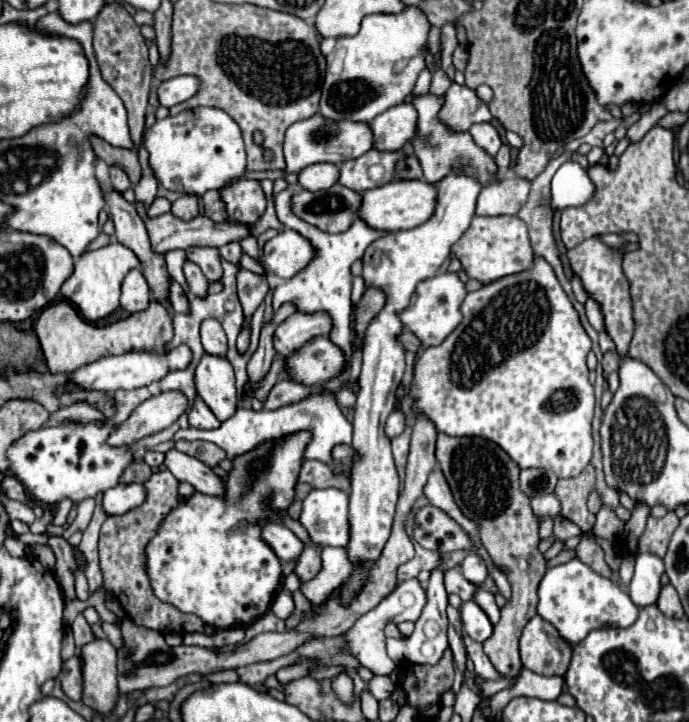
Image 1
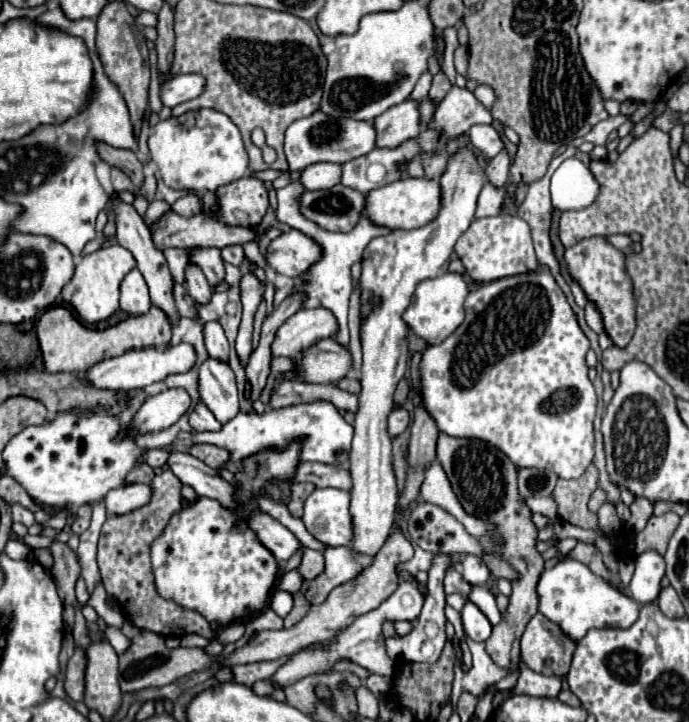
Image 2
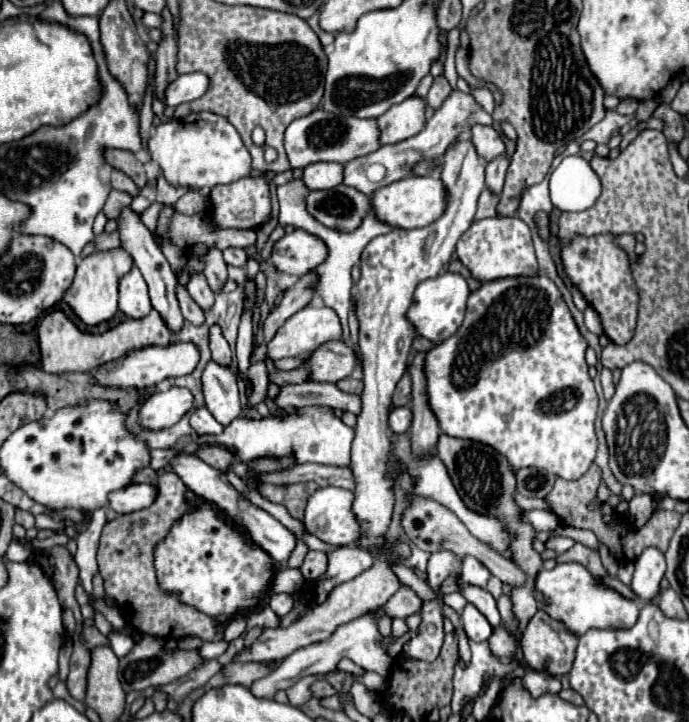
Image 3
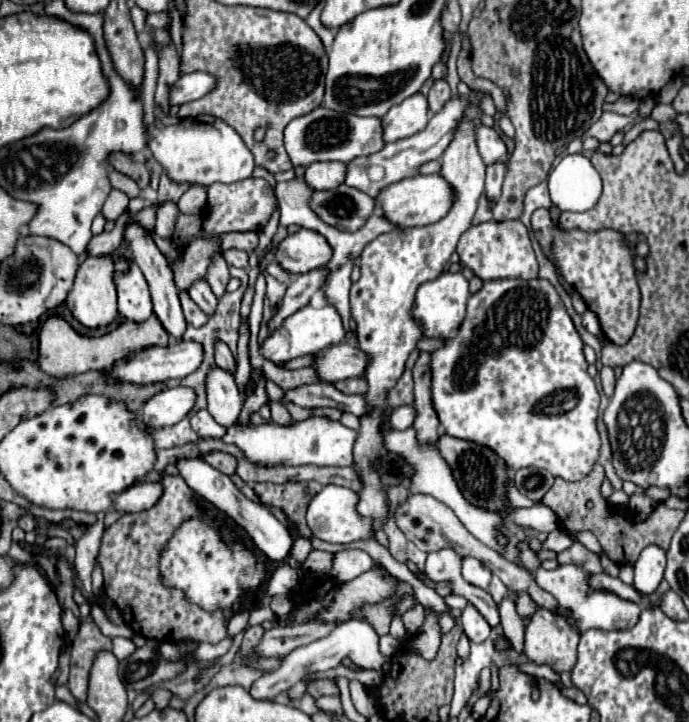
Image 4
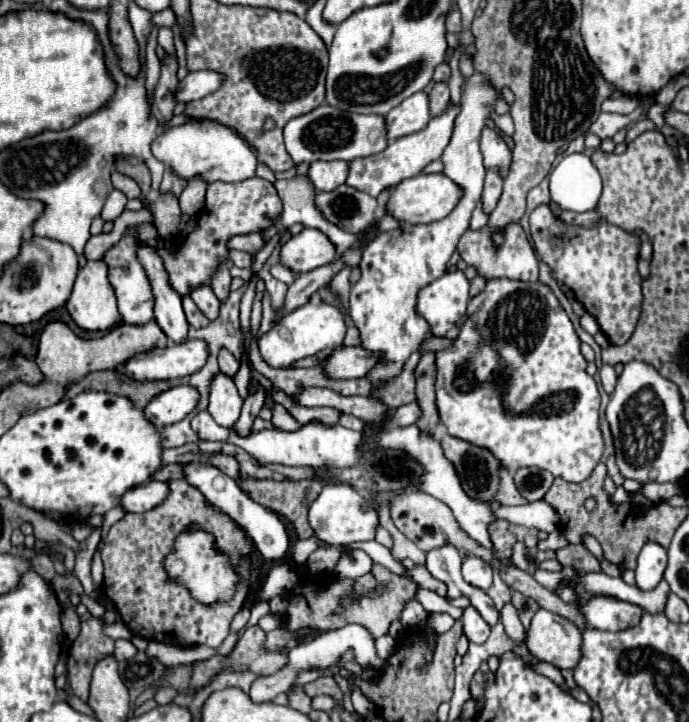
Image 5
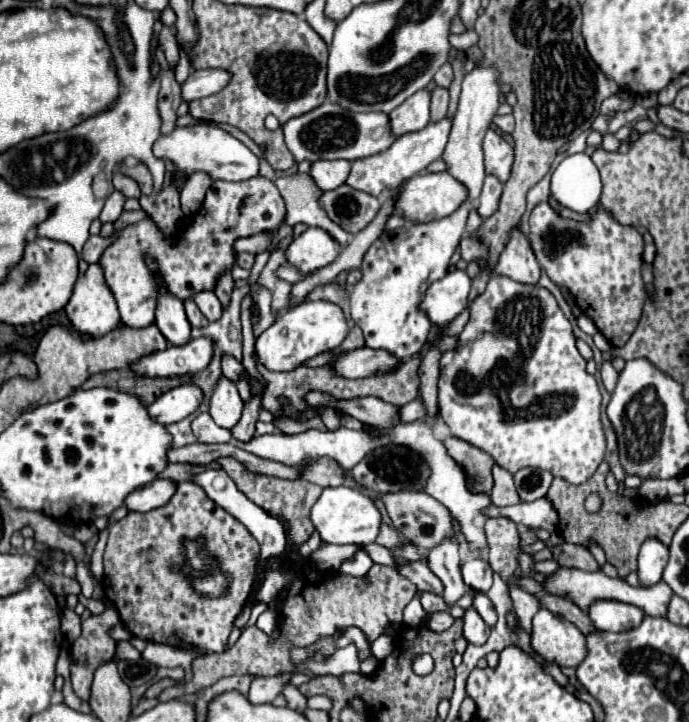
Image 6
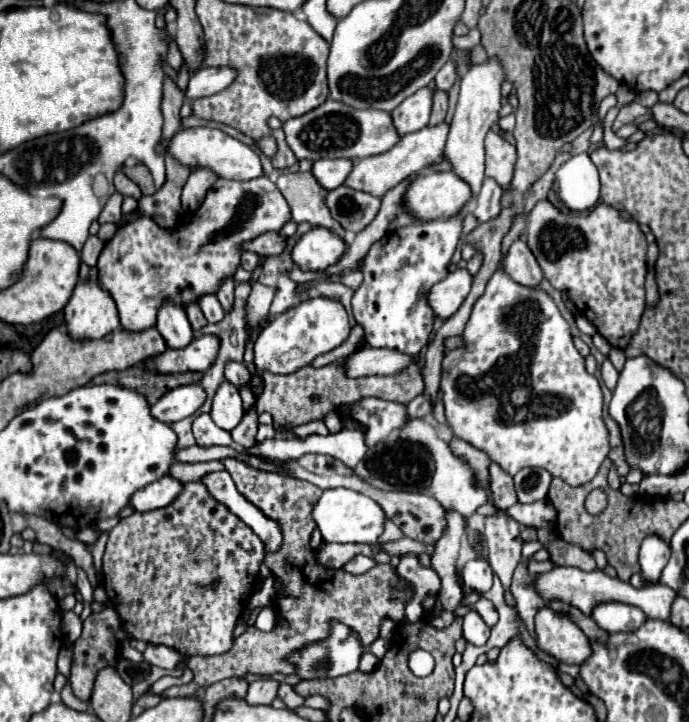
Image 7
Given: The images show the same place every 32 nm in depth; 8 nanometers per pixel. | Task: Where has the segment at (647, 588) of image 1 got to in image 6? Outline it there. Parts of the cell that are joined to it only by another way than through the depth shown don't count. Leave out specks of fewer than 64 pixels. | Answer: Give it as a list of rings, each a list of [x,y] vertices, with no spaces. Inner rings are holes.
[[[648,538],[638,556],[638,578],[642,586],[652,586],[660,582],[664,566],[668,562],[668,546],[664,546],[658,538]]]

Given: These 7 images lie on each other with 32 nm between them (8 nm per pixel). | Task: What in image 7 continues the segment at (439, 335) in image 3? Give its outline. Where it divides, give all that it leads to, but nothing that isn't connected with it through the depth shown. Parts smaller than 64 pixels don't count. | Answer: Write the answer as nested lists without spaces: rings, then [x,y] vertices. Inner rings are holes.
[[[458,268],[454,272],[450,272],[448,278],[442,280],[440,284],[436,284],[430,292],[428,300],[432,304],[434,316],[448,320],[466,300],[470,286],[472,286],[472,276],[466,268]]]

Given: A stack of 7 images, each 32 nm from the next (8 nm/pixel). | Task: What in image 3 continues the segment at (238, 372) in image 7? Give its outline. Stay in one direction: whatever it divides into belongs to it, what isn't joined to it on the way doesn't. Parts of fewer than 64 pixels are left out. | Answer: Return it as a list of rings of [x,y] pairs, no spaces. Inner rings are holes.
[[[216,326],[210,328],[210,348],[212,348],[214,362],[220,364],[220,366],[230,368],[230,364],[232,364],[232,352],[230,352],[228,342],[222,338],[220,328],[216,328]]]

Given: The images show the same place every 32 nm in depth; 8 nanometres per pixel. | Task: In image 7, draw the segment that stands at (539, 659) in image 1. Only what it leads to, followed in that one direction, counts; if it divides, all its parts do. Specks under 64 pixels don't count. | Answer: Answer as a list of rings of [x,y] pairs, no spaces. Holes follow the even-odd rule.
[[[548,606],[536,614],[536,634],[538,646],[566,664],[582,664],[592,654],[590,640],[578,624]]]

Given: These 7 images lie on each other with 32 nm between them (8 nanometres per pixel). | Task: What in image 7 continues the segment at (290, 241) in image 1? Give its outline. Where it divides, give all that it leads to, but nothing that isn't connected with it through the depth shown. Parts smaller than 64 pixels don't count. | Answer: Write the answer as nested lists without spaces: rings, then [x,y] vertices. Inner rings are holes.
[[[312,228],[292,248],[292,258],[302,270],[326,270],[346,250],[346,240],[328,228]]]

